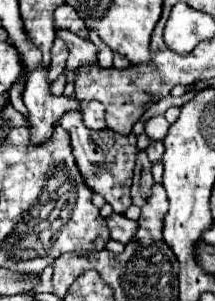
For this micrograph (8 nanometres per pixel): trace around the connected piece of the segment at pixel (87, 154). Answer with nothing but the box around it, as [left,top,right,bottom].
[61,110,137,214]

